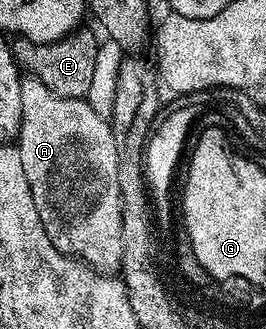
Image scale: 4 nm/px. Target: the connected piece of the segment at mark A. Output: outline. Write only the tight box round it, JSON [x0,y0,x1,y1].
[18,77,123,273]

